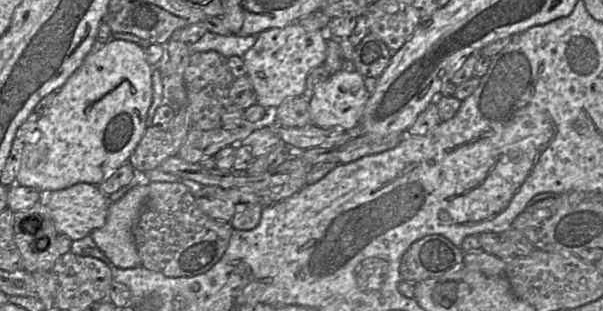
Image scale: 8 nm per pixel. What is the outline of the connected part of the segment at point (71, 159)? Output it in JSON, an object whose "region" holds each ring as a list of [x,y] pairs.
{"region":[[[110,38],[106,43],[96,47],[86,56],[81,66],[67,79],[64,85],[57,90],[51,106],[39,117],[35,127],[36,130],[41,132],[39,141],[37,143],[26,142],[25,137],[16,184],[35,188],[41,193],[50,193],[71,187],[77,183],[88,183],[97,186],[108,179],[122,164],[128,162],[145,133],[147,113],[153,99],[152,71],[153,66],[147,63],[144,49],[134,42]]]}

